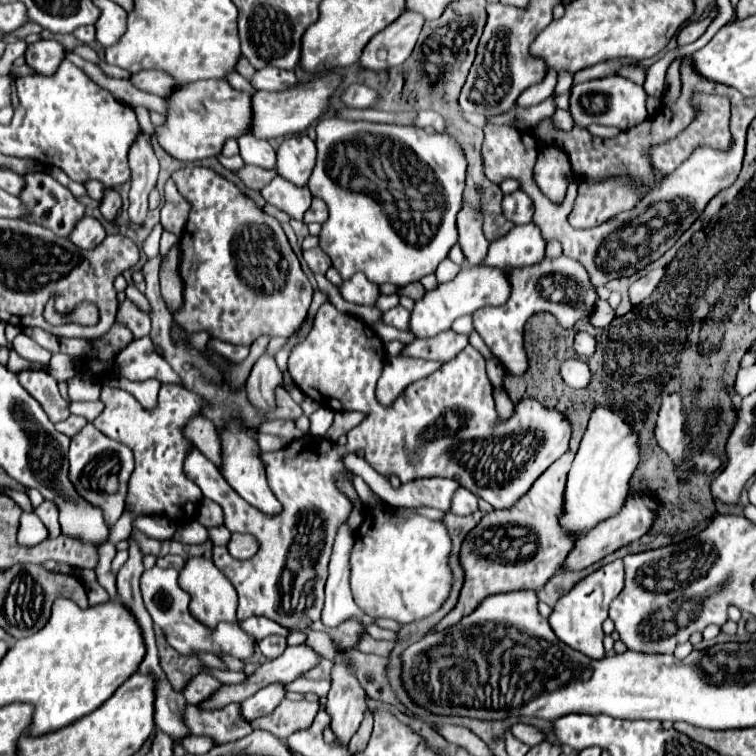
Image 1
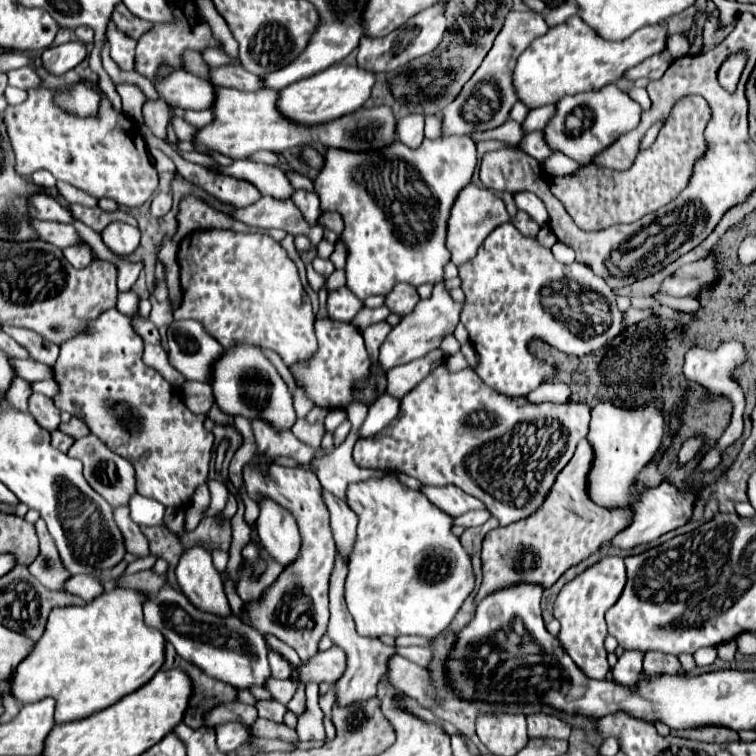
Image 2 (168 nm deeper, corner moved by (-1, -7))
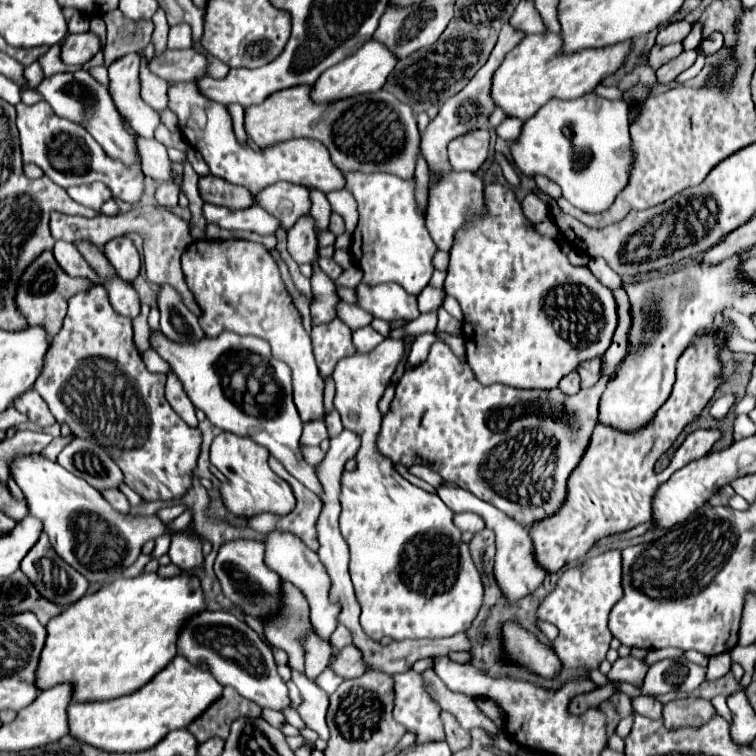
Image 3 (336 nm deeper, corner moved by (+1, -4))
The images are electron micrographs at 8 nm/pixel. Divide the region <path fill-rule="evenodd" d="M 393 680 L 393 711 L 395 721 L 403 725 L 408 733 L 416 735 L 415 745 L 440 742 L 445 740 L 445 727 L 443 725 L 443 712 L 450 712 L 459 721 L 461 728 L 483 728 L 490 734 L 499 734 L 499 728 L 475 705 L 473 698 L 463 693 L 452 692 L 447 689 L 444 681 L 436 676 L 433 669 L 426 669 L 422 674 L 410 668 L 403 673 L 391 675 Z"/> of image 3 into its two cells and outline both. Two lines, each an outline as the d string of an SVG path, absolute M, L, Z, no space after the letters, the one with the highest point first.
M410 668L403 673L395 673L391 677L394 691L392 715L395 721L403 725L408 733L416 735L415 745L444 741L445 727L441 708L427 694L421 674Z
M426 669L421 674L425 690L432 701L441 708L441 712L450 712L459 721L461 728L483 728L490 734L499 734L499 728L475 705L473 698L463 693L452 692L447 689L444 681L436 676L433 669Z

